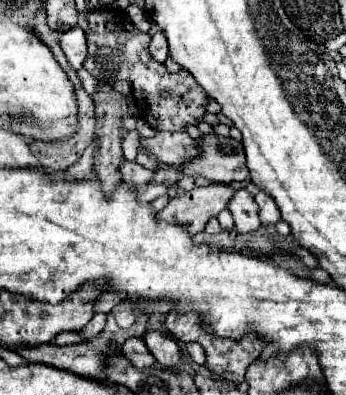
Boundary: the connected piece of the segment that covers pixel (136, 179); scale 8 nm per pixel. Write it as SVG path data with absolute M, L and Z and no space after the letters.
M124 162L120 166L120 172L122 172L122 180L134 190L140 190L142 186L146 186L152 180L152 176L154 176L152 170L146 170L140 164L136 164L136 162Z

